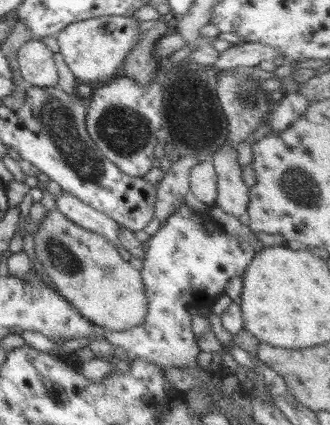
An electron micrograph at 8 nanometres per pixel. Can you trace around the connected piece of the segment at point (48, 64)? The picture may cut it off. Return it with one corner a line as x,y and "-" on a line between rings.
32,38
24,42
19,47
16,59
23,80
32,87
57,86
59,76
53,53
40,39

